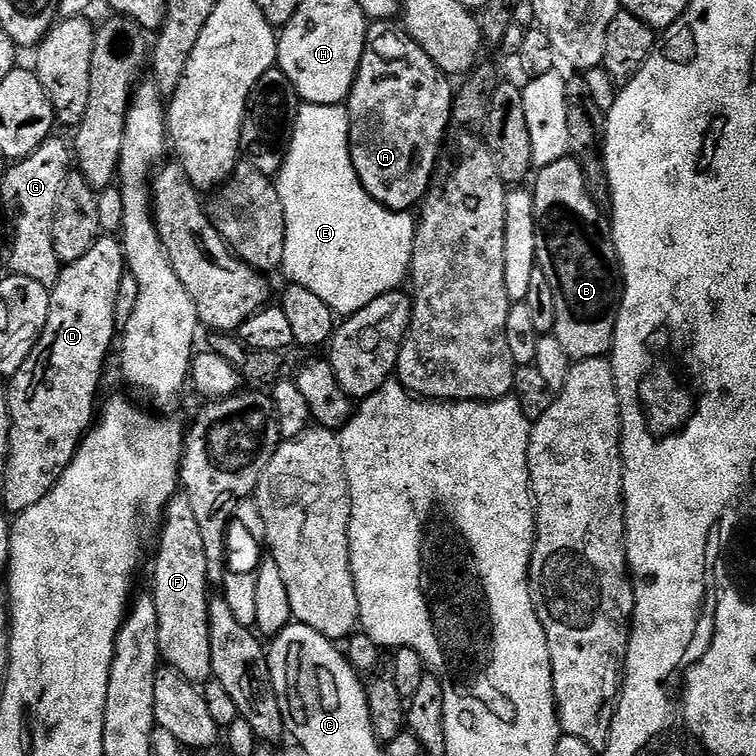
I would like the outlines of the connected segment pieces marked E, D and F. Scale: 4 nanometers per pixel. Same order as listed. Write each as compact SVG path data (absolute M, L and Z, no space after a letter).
M305 104L296 110L296 125L284 165L274 183L282 198L286 214L286 250L282 272L291 283L306 286L318 294L333 314L340 318L353 316L362 306L370 306L374 298L397 291L409 279L412 247L416 237L417 217L411 211L392 212L382 206L362 186L352 161L349 144L350 122L347 107L339 104Z
M104 234L94 242L94 246L90 246L90 250L86 250L86 254L82 254L82 258L78 258L78 262L65 264L61 267L58 282L50 289L50 310L46 318L46 326L40 335L40 341L34 346L34 350L26 358L26 362L22 362L20 369L11 376L8 384L8 409L10 410L12 425L10 426L10 458L6 462L6 478L2 481L2 494L6 498L9 513L19 514L30 510L30 506L34 506L34 502L42 502L42 498L46 498L46 494L50 494L50 490L58 482L58 478L66 470L68 463L74 458L74 454L80 448L81 440L87 436L94 423L94 417L98 412L96 391L99 390L100 379L104 376L104 359L107 358L108 351L112 348L112 339L115 336L117 339L118 336L114 306L118 302L118 282L122 282L122 274L125 270L123 243L115 235Z
M177 494L164 510L159 525L160 545L152 564L150 595L158 610L158 646L163 663L178 670L197 686L213 679L210 662L210 581L206 570L206 549L194 509L187 494Z

